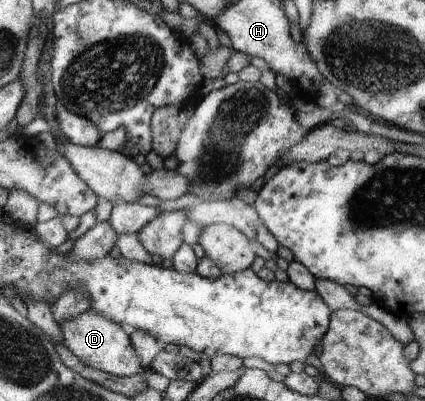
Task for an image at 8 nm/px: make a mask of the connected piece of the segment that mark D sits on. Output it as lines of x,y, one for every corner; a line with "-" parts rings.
95,309
82,312
79,316
65,319
61,324
63,342
83,362
96,369
104,370
113,376
132,377
145,370
142,358
130,337
130,330
118,322
103,316

